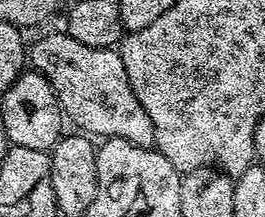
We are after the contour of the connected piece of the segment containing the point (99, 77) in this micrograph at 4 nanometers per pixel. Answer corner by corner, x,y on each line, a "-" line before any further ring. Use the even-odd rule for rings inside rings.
61,33
45,35
34,47
32,44
28,48
27,59
32,70
47,77
64,118
77,126
74,128
93,137
116,137
140,147
154,146
153,122
131,89
120,50
83,45
83,41
75,41
75,37

